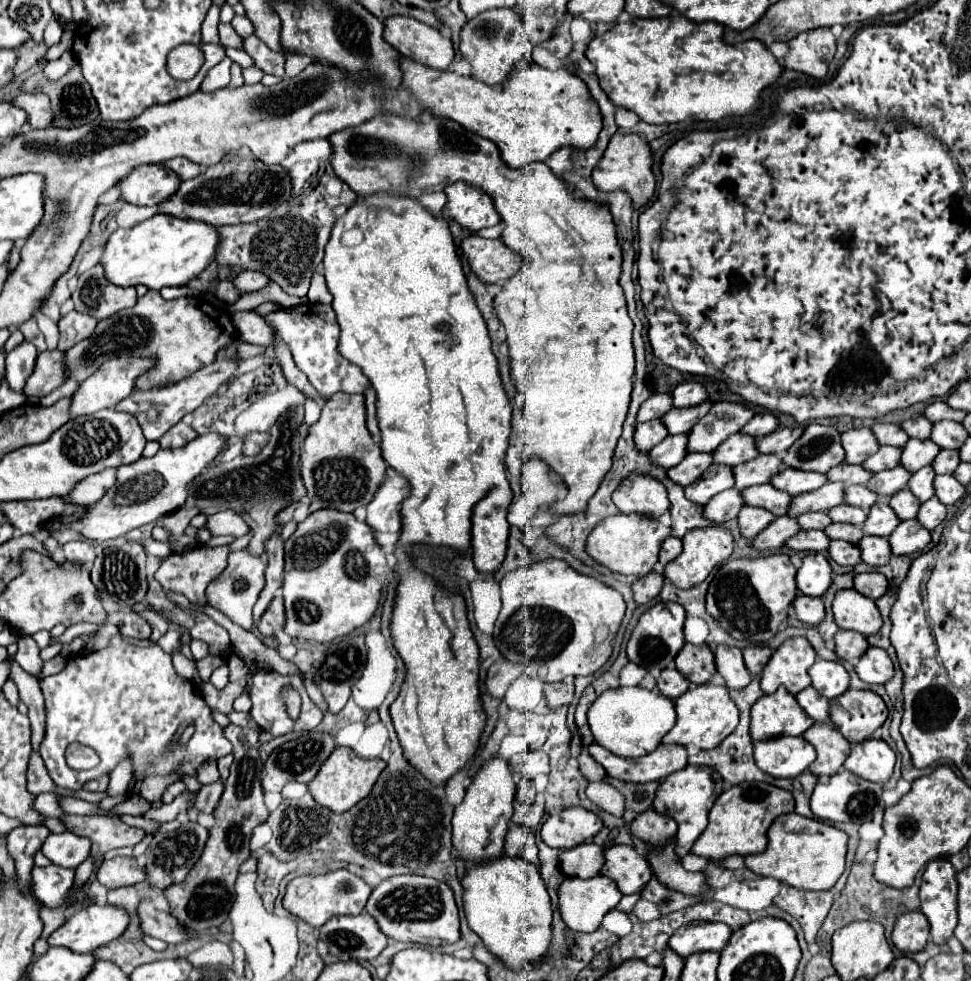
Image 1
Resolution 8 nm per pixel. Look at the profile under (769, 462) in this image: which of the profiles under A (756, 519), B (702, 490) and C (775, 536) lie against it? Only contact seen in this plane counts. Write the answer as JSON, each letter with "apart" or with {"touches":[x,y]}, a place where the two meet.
{"A":"apart","B":{"touches":[733,477]},"C":"apart"}

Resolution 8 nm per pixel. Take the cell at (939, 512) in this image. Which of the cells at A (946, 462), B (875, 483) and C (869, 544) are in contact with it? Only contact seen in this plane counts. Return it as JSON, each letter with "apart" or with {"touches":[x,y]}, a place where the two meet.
{"A":"apart","B":"apart","C":"apart"}

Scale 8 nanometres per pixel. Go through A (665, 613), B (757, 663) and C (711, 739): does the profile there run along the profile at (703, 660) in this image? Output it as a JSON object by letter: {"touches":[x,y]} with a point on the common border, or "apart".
{"A":{"touches":[678,651]},"B":"apart","C":{"touches":[700,684]}}

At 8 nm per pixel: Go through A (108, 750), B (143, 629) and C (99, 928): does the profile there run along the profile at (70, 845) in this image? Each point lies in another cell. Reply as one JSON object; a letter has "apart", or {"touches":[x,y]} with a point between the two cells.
{"A":"apart","B":"apart","C":"apart"}

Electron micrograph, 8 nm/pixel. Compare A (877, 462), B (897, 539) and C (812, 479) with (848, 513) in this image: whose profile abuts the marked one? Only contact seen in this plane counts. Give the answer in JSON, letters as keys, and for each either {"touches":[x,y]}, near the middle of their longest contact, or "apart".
{"A":"apart","B":"apart","C":"apart"}

